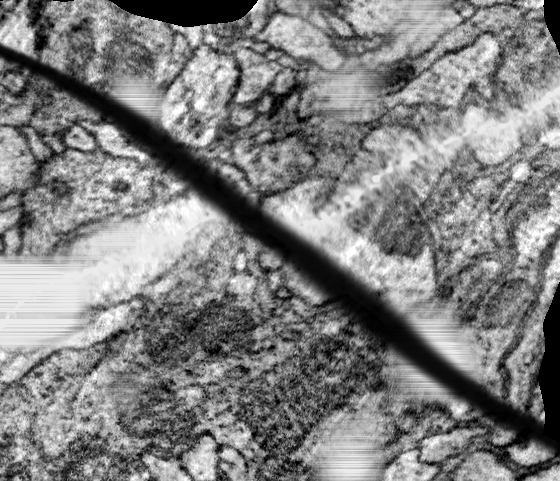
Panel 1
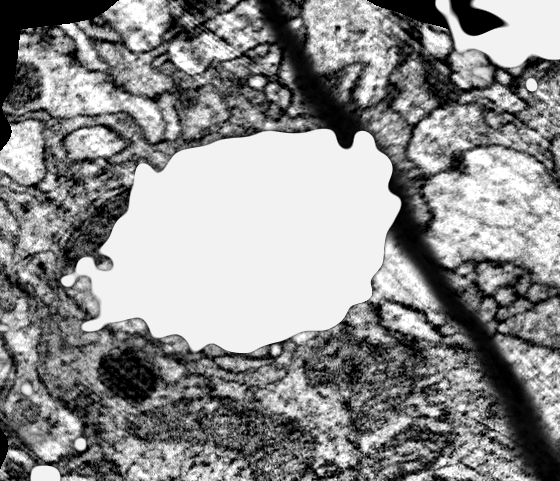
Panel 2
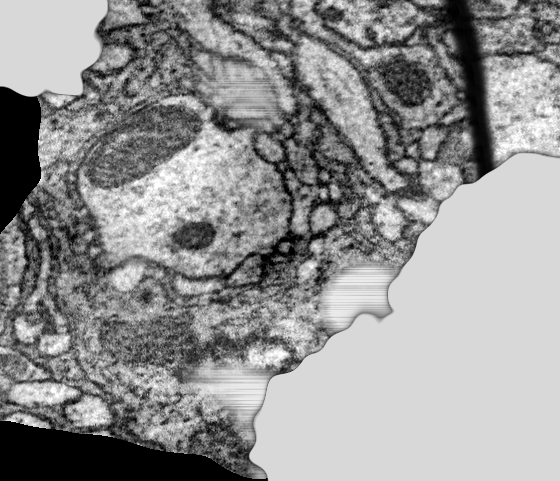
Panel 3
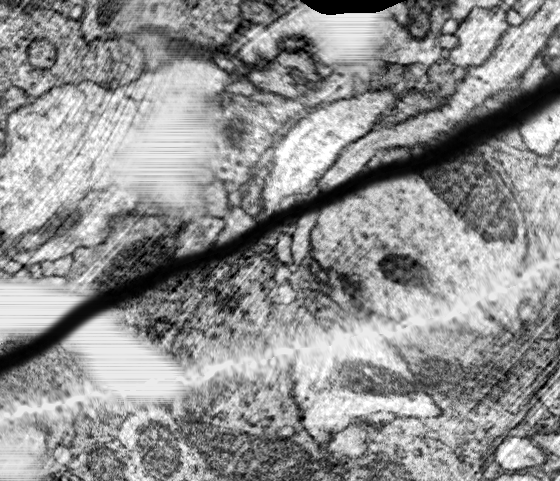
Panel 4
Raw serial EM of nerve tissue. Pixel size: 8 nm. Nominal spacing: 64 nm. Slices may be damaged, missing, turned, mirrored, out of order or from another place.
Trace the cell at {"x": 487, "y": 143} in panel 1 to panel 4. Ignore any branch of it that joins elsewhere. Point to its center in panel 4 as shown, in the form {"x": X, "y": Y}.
{"x": 540, "y": 127}

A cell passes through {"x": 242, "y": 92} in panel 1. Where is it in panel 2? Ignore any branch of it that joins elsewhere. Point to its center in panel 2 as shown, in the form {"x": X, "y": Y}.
{"x": 268, "y": 66}

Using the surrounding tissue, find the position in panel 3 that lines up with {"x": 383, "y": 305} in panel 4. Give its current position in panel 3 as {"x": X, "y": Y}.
{"x": 200, "y": 274}

